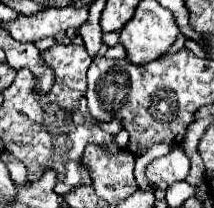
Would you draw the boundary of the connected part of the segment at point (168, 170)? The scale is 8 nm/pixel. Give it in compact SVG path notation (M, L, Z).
M173 146L167 156L155 158L145 170L149 182L179 182L189 174L189 158L181 146Z

